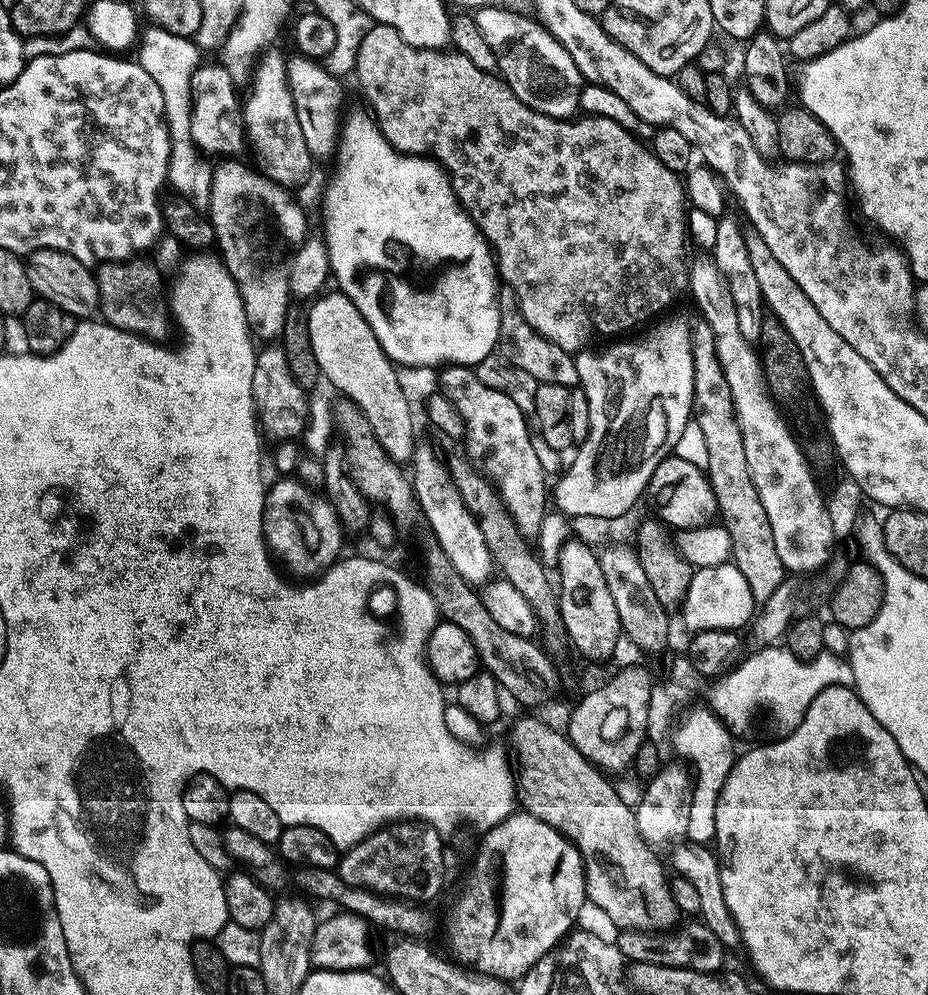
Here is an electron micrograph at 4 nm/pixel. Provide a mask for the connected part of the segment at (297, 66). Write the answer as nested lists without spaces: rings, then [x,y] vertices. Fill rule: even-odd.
[[[295,54],[287,59],[287,82],[294,98],[295,113],[306,141],[306,148],[315,159],[320,160],[337,151],[342,134],[342,108],[344,106],[343,81],[317,59]],[[342,120],[342,122],[341,122]],[[341,122],[341,124],[340,124]]]

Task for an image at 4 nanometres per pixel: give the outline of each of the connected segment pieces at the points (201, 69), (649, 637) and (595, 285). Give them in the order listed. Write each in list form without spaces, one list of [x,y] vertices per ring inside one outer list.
[[[201,62],[194,70],[190,134],[192,143],[209,157],[236,158],[240,156],[239,152],[243,150],[244,144],[246,145],[242,96],[236,93],[236,80],[226,65]]]
[[[612,544],[599,551],[599,566],[606,580],[610,594],[614,597],[623,635],[638,646],[656,646],[665,642],[668,636],[668,610],[658,601],[658,596],[646,577],[646,570],[631,544]]]
[[[373,23],[372,28],[362,38],[361,45],[358,46],[356,67],[354,71],[354,79],[360,83],[360,88],[364,91],[364,96],[368,99],[368,104],[371,115],[374,117],[376,124],[380,127],[380,133],[382,133],[388,141],[391,142],[392,147],[397,152],[403,152],[409,156],[427,156],[436,161],[445,172],[448,173],[452,187],[456,190],[456,199],[460,201],[460,205],[464,207],[465,212],[472,217],[477,228],[484,236],[484,239],[488,242],[488,247],[494,253],[494,263],[498,269],[498,276],[501,281],[504,280],[512,287],[512,292],[516,295],[515,307],[522,314],[522,318],[535,330],[538,335],[544,336],[550,342],[554,342],[554,346],[562,346],[562,350],[571,352],[573,354],[579,353],[581,350],[587,349],[588,344],[595,338],[596,332],[600,336],[612,336],[608,338],[616,338],[619,332],[628,332],[631,328],[636,328],[639,324],[647,322],[651,316],[656,316],[659,312],[664,312],[676,299],[680,296],[680,291],[689,287],[689,261],[684,261],[684,236],[686,237],[686,188],[682,183],[681,177],[677,173],[671,172],[666,166],[662,166],[662,162],[655,154],[652,153],[651,147],[645,146],[636,136],[628,132],[618,122],[611,121],[608,117],[598,117],[592,115],[581,115],[581,120],[577,118],[561,118],[558,116],[548,116],[544,112],[526,106],[526,102],[522,102],[517,98],[510,90],[510,86],[505,82],[496,72],[487,72],[484,69],[479,69],[478,66],[474,66],[474,62],[469,57],[463,55],[463,53],[457,50],[441,50],[439,48],[415,48],[410,46],[407,42],[400,37],[398,30],[394,30],[394,26],[386,26],[385,24]]]

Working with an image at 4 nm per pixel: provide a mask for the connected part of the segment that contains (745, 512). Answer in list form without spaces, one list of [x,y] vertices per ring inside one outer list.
[[[700,322],[697,328],[691,329],[692,361],[694,362],[694,419],[701,426],[706,438],[709,462],[706,467],[708,479],[716,491],[716,502],[722,525],[733,540],[732,557],[738,570],[742,570],[742,578],[746,578],[746,586],[750,586],[750,594],[757,605],[766,604],[775,592],[785,587],[786,569],[782,558],[778,558],[778,549],[774,546],[774,530],[770,530],[770,518],[766,518],[766,510],[762,507],[762,498],[750,478],[750,466],[746,466],[746,446],[742,446],[742,430],[736,421],[734,402],[730,398],[730,386],[726,383],[726,374],[722,374],[722,362],[718,362],[718,350],[714,330],[707,322]]]

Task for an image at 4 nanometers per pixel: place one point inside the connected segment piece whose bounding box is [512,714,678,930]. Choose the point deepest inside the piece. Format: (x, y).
(556, 783)

